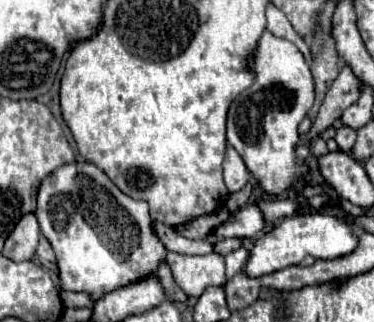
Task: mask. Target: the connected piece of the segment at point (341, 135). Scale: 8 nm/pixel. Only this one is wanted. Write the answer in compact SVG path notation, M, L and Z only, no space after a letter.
M345 125L341 129L337 129L337 133L335 133L335 141L341 151L351 151L355 145L355 137L357 137L357 131L351 127L345 127Z

